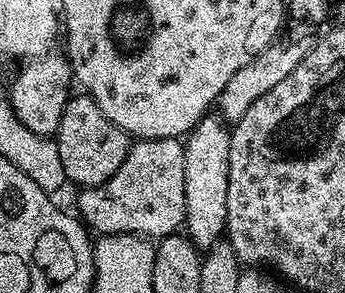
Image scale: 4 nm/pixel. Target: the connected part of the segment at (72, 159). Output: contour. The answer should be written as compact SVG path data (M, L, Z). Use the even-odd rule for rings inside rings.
M81 95L75 99L67 100L62 107L62 118L58 120L56 130L56 142L59 149L60 162L66 176L66 181L71 185L78 185L82 189L95 189L97 185L104 184L108 179L112 179L112 175L116 175L116 171L120 171L120 163L124 163L126 151L128 148L127 134L121 129L115 128L107 121L98 110L98 106L94 104L89 96Z

